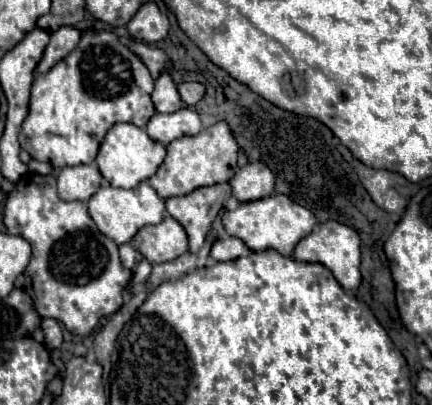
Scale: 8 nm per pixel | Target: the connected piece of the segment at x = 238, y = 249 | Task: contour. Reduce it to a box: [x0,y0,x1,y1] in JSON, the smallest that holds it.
[211,238,245,262]

